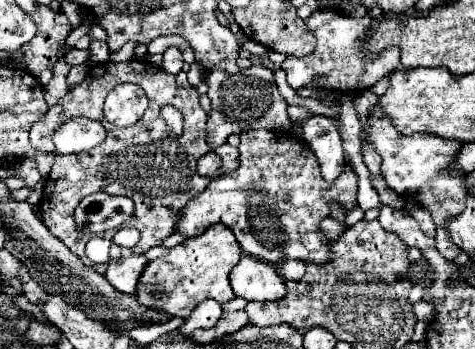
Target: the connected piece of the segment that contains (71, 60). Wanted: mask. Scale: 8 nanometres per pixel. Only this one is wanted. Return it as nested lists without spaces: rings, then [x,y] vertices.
[[[77,48],[69,50],[69,52],[67,52],[67,56],[65,56],[65,62],[67,62],[69,66],[85,64],[85,62],[87,62],[87,50],[77,50]]]

